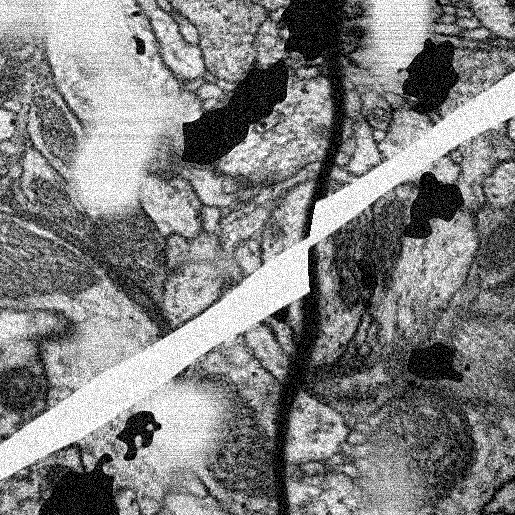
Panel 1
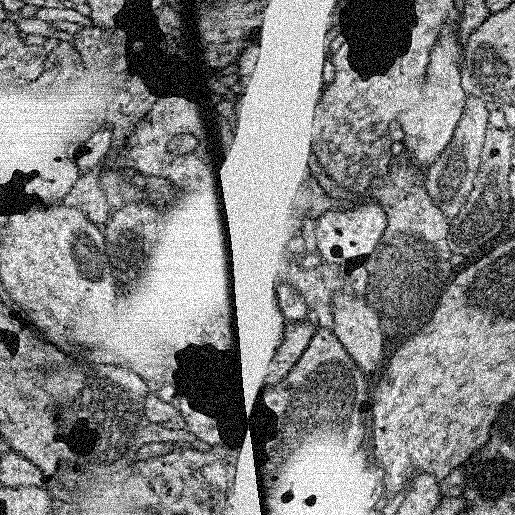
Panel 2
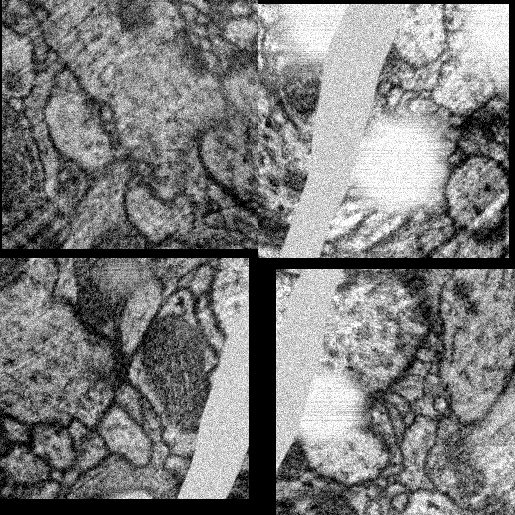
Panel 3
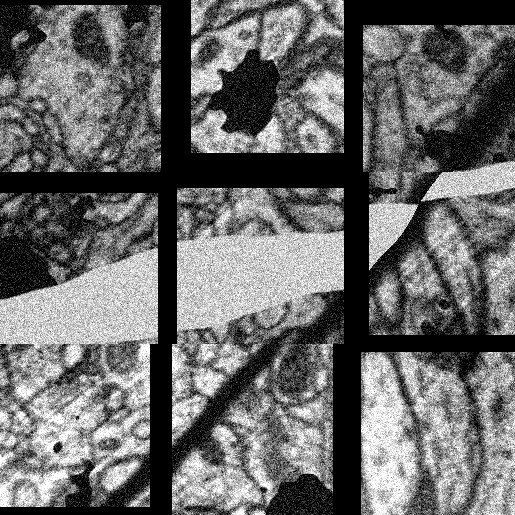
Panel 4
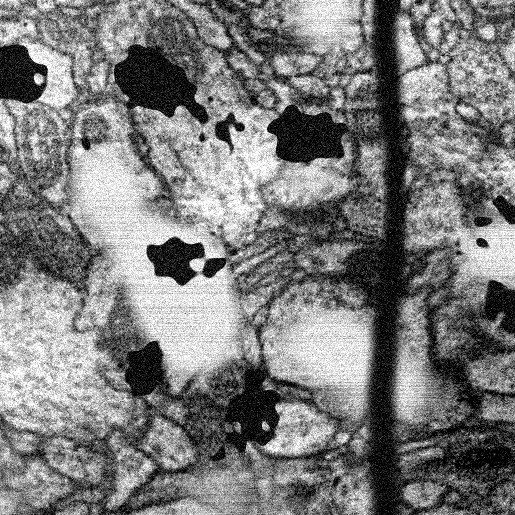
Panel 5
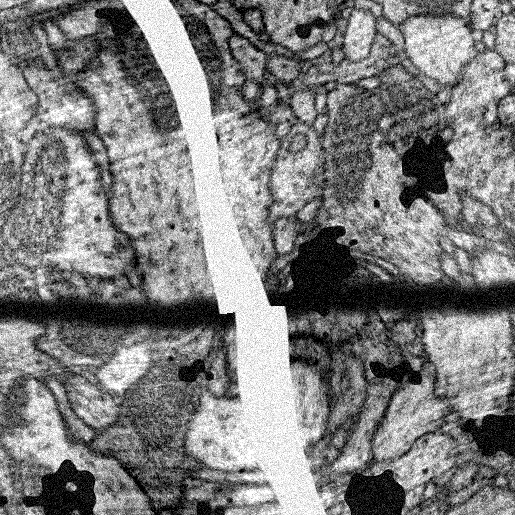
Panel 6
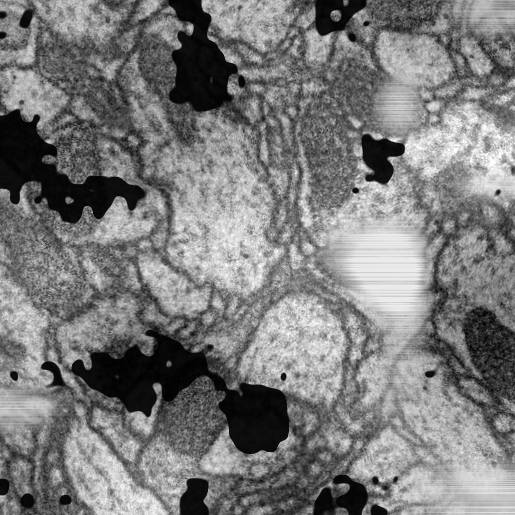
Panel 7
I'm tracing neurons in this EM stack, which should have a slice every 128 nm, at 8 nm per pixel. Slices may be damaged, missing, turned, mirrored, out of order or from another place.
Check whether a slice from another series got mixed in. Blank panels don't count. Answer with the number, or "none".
4

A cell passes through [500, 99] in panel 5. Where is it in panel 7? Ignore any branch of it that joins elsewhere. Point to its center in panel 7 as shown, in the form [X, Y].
[509, 53]

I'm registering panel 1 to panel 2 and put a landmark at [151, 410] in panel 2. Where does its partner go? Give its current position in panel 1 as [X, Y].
[363, 435]

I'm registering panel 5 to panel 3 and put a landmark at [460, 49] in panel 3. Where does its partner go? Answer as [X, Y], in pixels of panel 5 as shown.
[426, 65]

